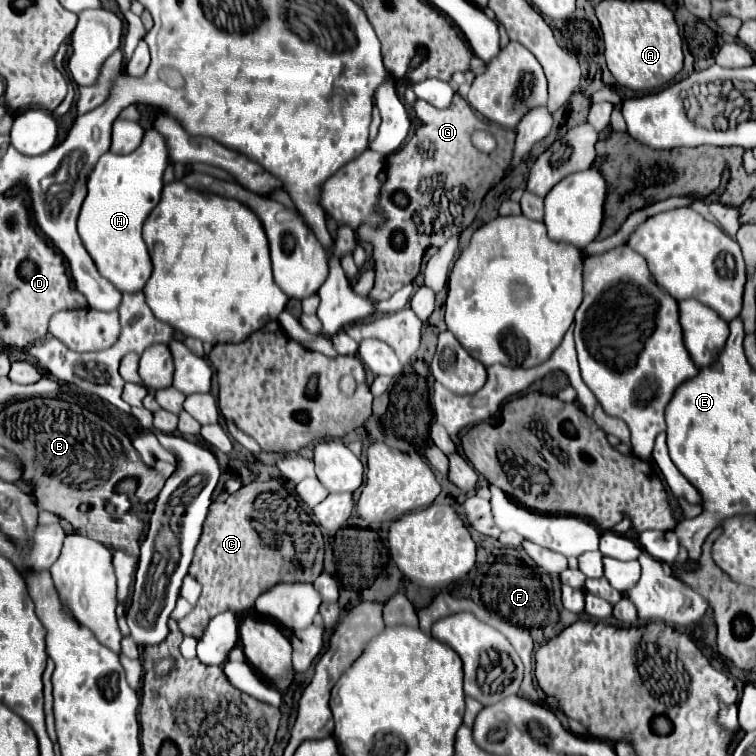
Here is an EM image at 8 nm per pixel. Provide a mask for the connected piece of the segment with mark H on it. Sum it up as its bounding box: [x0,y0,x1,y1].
[77,147,165,291]

